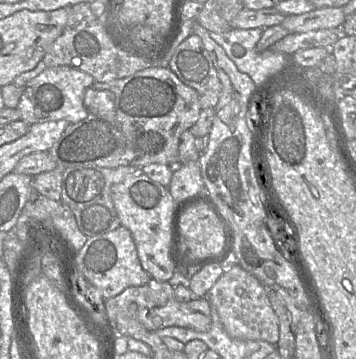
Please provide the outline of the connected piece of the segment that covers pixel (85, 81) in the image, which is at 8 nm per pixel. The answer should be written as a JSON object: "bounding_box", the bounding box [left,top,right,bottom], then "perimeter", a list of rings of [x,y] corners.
{"bounding_box":[17,66,95,125],"perimeter":[[[55,66],[43,70],[23,88],[17,110],[28,125],[48,121],[66,120],[77,123],[88,116],[84,107],[85,91],[95,83],[94,78],[74,67]]]}

